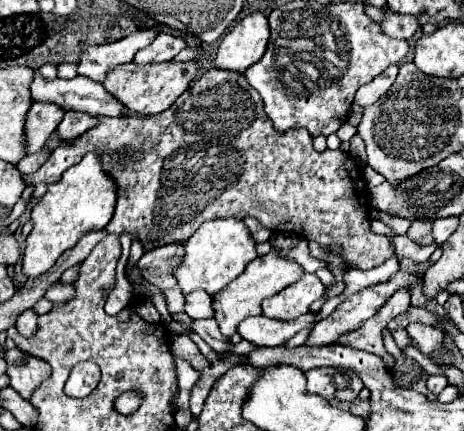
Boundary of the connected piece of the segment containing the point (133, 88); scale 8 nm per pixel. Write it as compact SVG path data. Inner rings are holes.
M166 61L160 65L142 65L142 67L138 67L134 63L126 63L126 65L112 69L102 85L118 101L124 101L124 105L130 109L130 113L158 115L158 113L166 111L188 89L188 83L196 77L196 71L198 71L198 63L194 63L194 61L186 61L186 63Z

